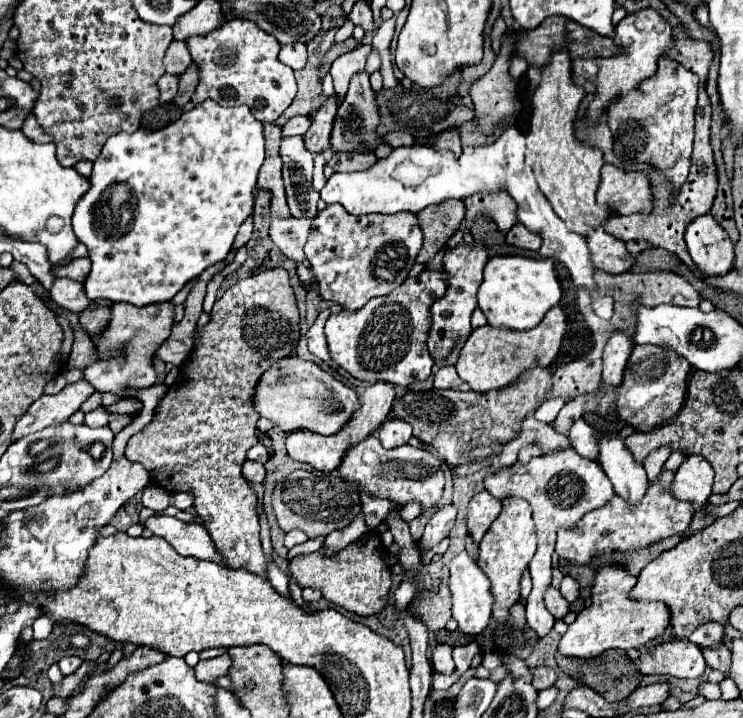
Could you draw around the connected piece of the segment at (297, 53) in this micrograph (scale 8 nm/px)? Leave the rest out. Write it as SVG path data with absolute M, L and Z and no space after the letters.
M288 44L280 50L280 62L290 66L292 70L302 70L306 66L306 46L304 44Z

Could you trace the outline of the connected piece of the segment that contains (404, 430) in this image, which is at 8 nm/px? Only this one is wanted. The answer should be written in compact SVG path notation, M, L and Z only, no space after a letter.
M388 420L388 424L384 424L384 428L378 430L378 438L384 448L404 446L412 438L412 426L408 426L408 422L402 420Z

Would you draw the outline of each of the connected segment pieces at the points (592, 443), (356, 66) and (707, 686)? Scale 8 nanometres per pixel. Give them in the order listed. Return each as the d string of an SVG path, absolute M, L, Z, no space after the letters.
M582 418L576 420L568 432L568 442L572 444L572 448L584 456L584 458L592 458L596 460L598 456L598 438L592 432L592 426L586 424Z
M358 46L352 52L342 54L340 58L334 60L330 74L334 78L334 88L336 88L336 96L344 98L348 92L348 82L356 72L362 72L366 66L366 58L370 54L370 46Z
M702 680L702 682L700 682L698 692L700 692L700 696L704 696L706 700L718 700L718 698L720 698L720 688L718 688L718 684L712 684L712 682L708 682L708 680Z

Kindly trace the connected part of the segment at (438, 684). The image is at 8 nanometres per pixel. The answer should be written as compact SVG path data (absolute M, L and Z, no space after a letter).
M436 672L436 674L432 676L432 688L434 688L434 690L448 690L448 688L456 682L456 678L458 678L456 674L444 676L444 674L438 674L438 672Z

